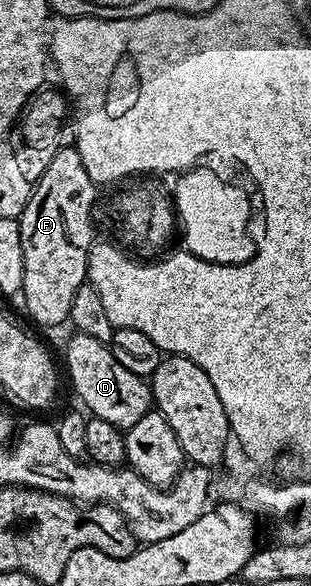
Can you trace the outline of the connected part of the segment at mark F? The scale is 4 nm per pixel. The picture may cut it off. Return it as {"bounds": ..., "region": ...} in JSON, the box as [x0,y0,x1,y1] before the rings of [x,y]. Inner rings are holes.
{"bounds":[19,147,98,325],"region":[[[75,147],[59,150],[55,159],[47,163],[47,171],[33,185],[33,194],[27,198],[25,209],[19,214],[21,238],[23,239],[23,287],[25,309],[41,325],[65,325],[69,320],[71,302],[75,291],[86,284],[89,272],[89,248],[95,243],[93,237],[93,200],[97,197],[98,186],[87,175],[83,159]]]}

